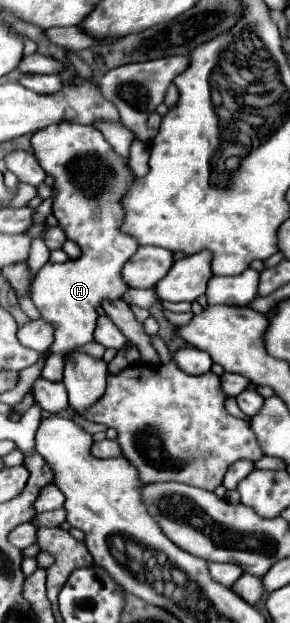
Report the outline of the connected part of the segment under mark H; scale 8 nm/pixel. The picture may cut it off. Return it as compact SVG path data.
M68 122L46 126L34 132L32 148L40 166L56 180L54 186L58 192L54 198L54 216L67 239L75 241L82 249L78 260L64 264L46 262L30 282L30 298L40 312L40 318L56 326L50 352L66 352L92 340L100 300L120 298L128 288L122 282L120 270L136 252L138 244L118 228L122 220L120 200L134 172L114 154L102 132L94 126Z

